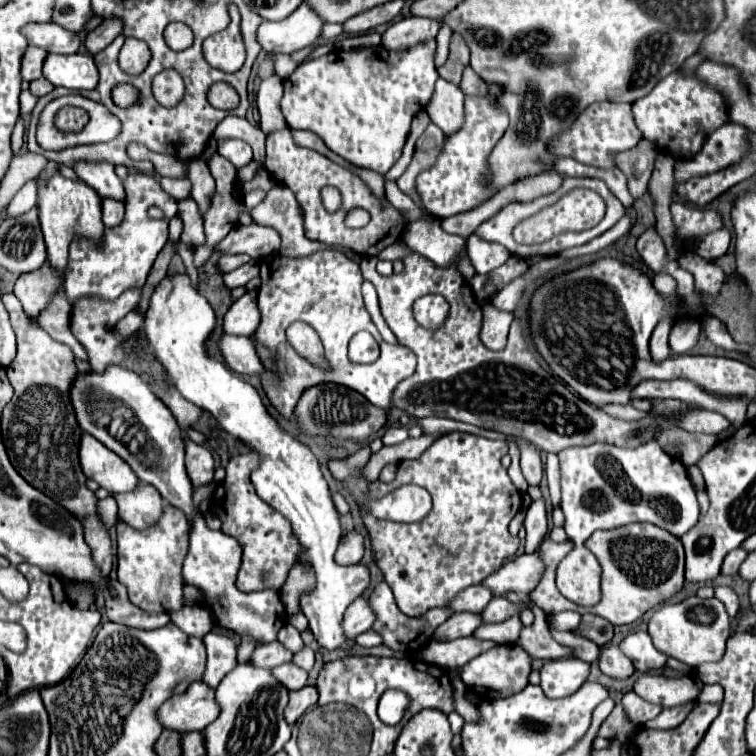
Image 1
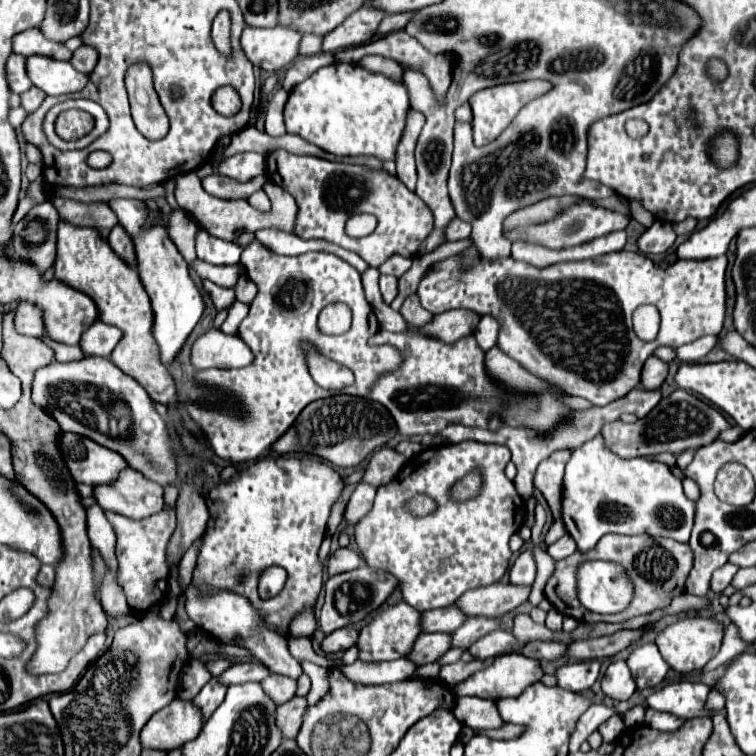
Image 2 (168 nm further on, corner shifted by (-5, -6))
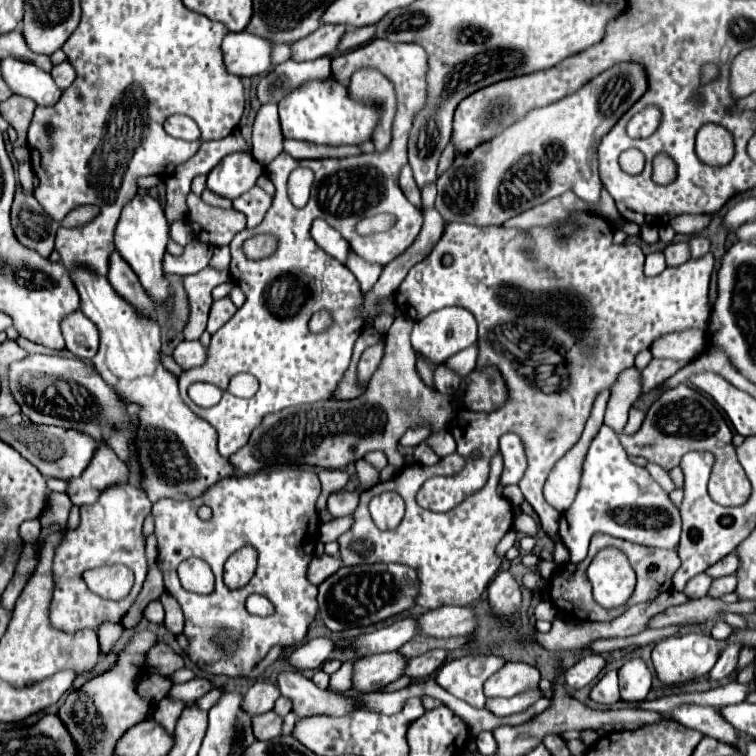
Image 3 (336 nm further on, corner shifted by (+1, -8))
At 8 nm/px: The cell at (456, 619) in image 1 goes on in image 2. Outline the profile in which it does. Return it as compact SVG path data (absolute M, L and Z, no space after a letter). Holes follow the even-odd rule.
M444 632L422 634L422 636L414 642L414 648L412 648L412 652L408 654L408 658L410 658L412 662L416 662L418 666L422 666L422 664L440 660L448 650L450 650L450 634L444 634Z

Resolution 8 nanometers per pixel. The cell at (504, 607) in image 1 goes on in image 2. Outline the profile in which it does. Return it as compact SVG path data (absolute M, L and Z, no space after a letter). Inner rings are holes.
M474 616L468 618L454 634L452 634L452 646L460 648L470 648L476 640L484 638L486 634L494 632L500 628L500 618L486 618L486 616Z

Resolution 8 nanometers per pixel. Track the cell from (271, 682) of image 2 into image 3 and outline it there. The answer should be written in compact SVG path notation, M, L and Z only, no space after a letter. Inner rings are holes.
M254 682L250 690L244 694L244 710L248 714L264 714L274 708L280 690L268 682Z

